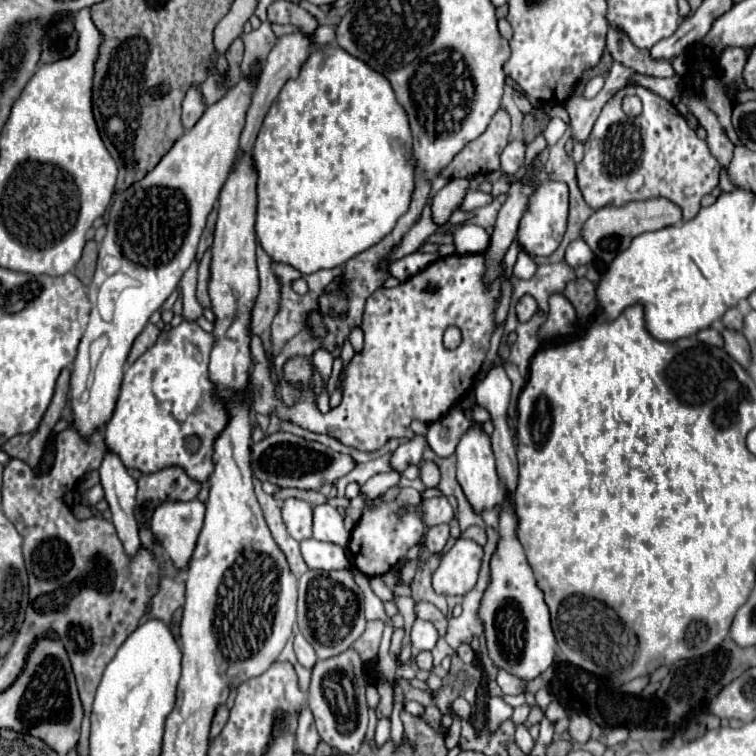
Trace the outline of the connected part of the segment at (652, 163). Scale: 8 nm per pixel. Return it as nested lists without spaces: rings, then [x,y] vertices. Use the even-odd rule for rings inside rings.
[[[627,85],[607,101],[599,119],[595,121],[591,139],[585,143],[585,157],[581,165],[577,165],[577,181],[579,181],[579,189],[583,193],[585,203],[593,209],[611,207],[611,205],[623,207],[631,201],[649,201],[655,197],[665,197],[673,201],[675,205],[679,205],[683,211],[683,221],[689,221],[701,209],[701,199],[719,185],[719,171],[721,171],[721,165],[711,155],[707,141],[697,137],[697,133],[687,125],[685,117],[675,109],[671,101],[655,95],[653,91],[641,85]],[[627,95],[637,95],[643,101],[643,113],[639,117],[627,117],[621,111],[621,101]],[[633,171],[641,171],[645,177],[641,193],[629,193],[625,189],[625,183]]]

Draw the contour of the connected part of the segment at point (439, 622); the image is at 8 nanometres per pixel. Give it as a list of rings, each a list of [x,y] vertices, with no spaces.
[[[417,601],[415,603],[415,615],[419,619],[431,621],[437,627],[437,631],[441,635],[445,635],[445,631],[447,631],[447,617],[433,603],[429,603],[429,601]]]

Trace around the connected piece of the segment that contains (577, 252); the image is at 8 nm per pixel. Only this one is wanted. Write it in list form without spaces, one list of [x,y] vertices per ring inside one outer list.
[[[575,239],[569,243],[569,247],[565,251],[565,263],[567,265],[579,267],[579,265],[587,265],[591,259],[593,259],[593,253],[583,239]]]

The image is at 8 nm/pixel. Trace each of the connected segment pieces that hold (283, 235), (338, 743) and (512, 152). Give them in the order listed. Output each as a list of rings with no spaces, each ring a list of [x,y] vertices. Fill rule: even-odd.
[[[327,45],[319,51],[313,51],[307,57],[307,63],[303,63],[303,71],[295,79],[289,79],[283,85],[275,103],[271,103],[271,107],[265,115],[265,121],[259,129],[257,139],[255,139],[251,157],[253,157],[253,167],[255,167],[257,177],[259,177],[257,179],[257,223],[255,223],[257,239],[263,247],[263,251],[275,263],[287,263],[287,265],[295,267],[297,271],[301,271],[303,275],[315,273],[319,269],[333,269],[333,267],[345,265],[351,257],[359,255],[361,251],[375,245],[381,237],[391,233],[391,229],[395,227],[395,221],[407,211],[409,201],[411,201],[411,193],[415,187],[415,183],[413,183],[415,163],[413,163],[413,149],[411,149],[411,131],[409,131],[405,111],[395,101],[395,93],[393,93],[389,81],[383,75],[379,75],[377,71],[373,71],[369,65],[355,59],[353,55],[349,55],[347,51],[343,51],[337,45]]]
[[[347,649],[337,657],[319,661],[313,667],[311,687],[307,695],[307,707],[313,713],[321,741],[347,755],[355,755],[359,751],[367,731],[367,701],[361,669],[363,665],[355,649]]]
[[[521,139],[511,141],[501,153],[501,173],[515,175],[525,161],[525,143]]]

